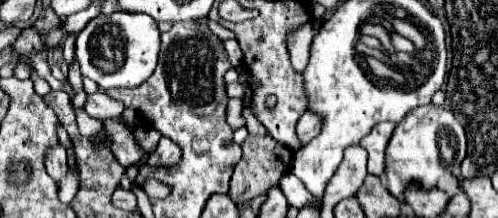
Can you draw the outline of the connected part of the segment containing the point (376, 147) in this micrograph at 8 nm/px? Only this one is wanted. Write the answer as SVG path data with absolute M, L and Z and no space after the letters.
M381 122L365 136L365 140L361 140L361 146L369 152L369 162L367 162L369 174L375 176L385 174L385 150L393 134L393 128L395 128L393 122Z

